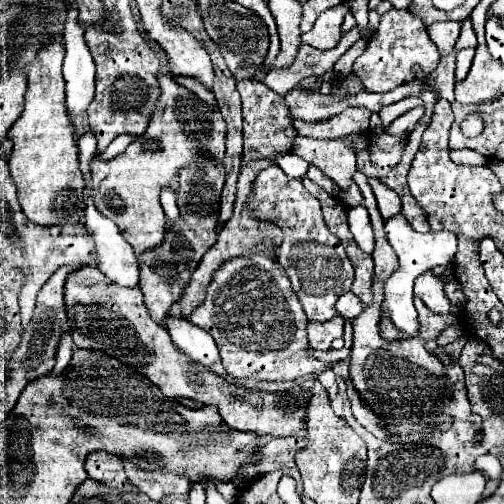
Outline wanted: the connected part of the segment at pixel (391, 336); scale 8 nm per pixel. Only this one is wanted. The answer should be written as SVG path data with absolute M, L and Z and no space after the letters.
M383 315L383 317L381 317L381 335L383 335L385 339L389 339L389 341L397 341L397 339L405 337L403 333L399 333L399 331L393 327L393 323L389 321L389 317L387 317L387 315Z

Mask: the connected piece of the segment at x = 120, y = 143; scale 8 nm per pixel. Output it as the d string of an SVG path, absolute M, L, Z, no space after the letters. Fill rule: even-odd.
M120 135L119 137L116 137L103 151L103 153L99 153L99 159L101 161L109 161L109 159L113 159L117 155L124 152L124 148L127 147L133 139L135 139L135 136L132 135Z

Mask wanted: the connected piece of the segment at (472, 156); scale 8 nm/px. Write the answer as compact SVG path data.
M461 149L461 151L451 151L451 161L457 165L487 165L487 157L471 151L471 149Z

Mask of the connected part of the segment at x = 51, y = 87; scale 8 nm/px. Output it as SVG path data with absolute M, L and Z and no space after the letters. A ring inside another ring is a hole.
M51 41L27 67L27 95L21 117L9 129L13 153L9 171L17 183L17 197L23 213L35 225L75 225L83 215L83 177L79 169L79 151L73 139L73 123L65 111L65 81L61 75L65 47L63 41Z

